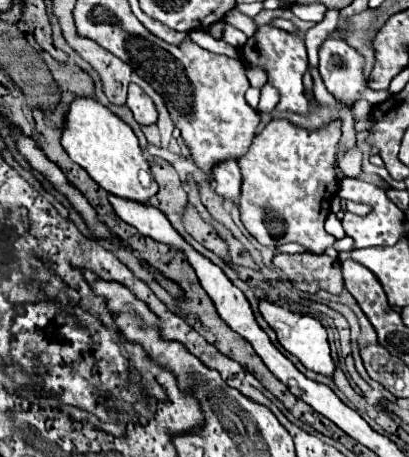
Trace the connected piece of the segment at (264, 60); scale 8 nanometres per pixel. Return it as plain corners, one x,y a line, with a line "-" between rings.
259,25
255,35
249,37
253,41
253,51
259,53
259,59
245,59
245,65
259,67
267,73
267,83
279,91
279,103
275,111
291,111
297,115
309,115
309,101
305,97
305,87
303,87
303,73
307,73
307,49
305,49
305,35
301,31
283,31
273,25

